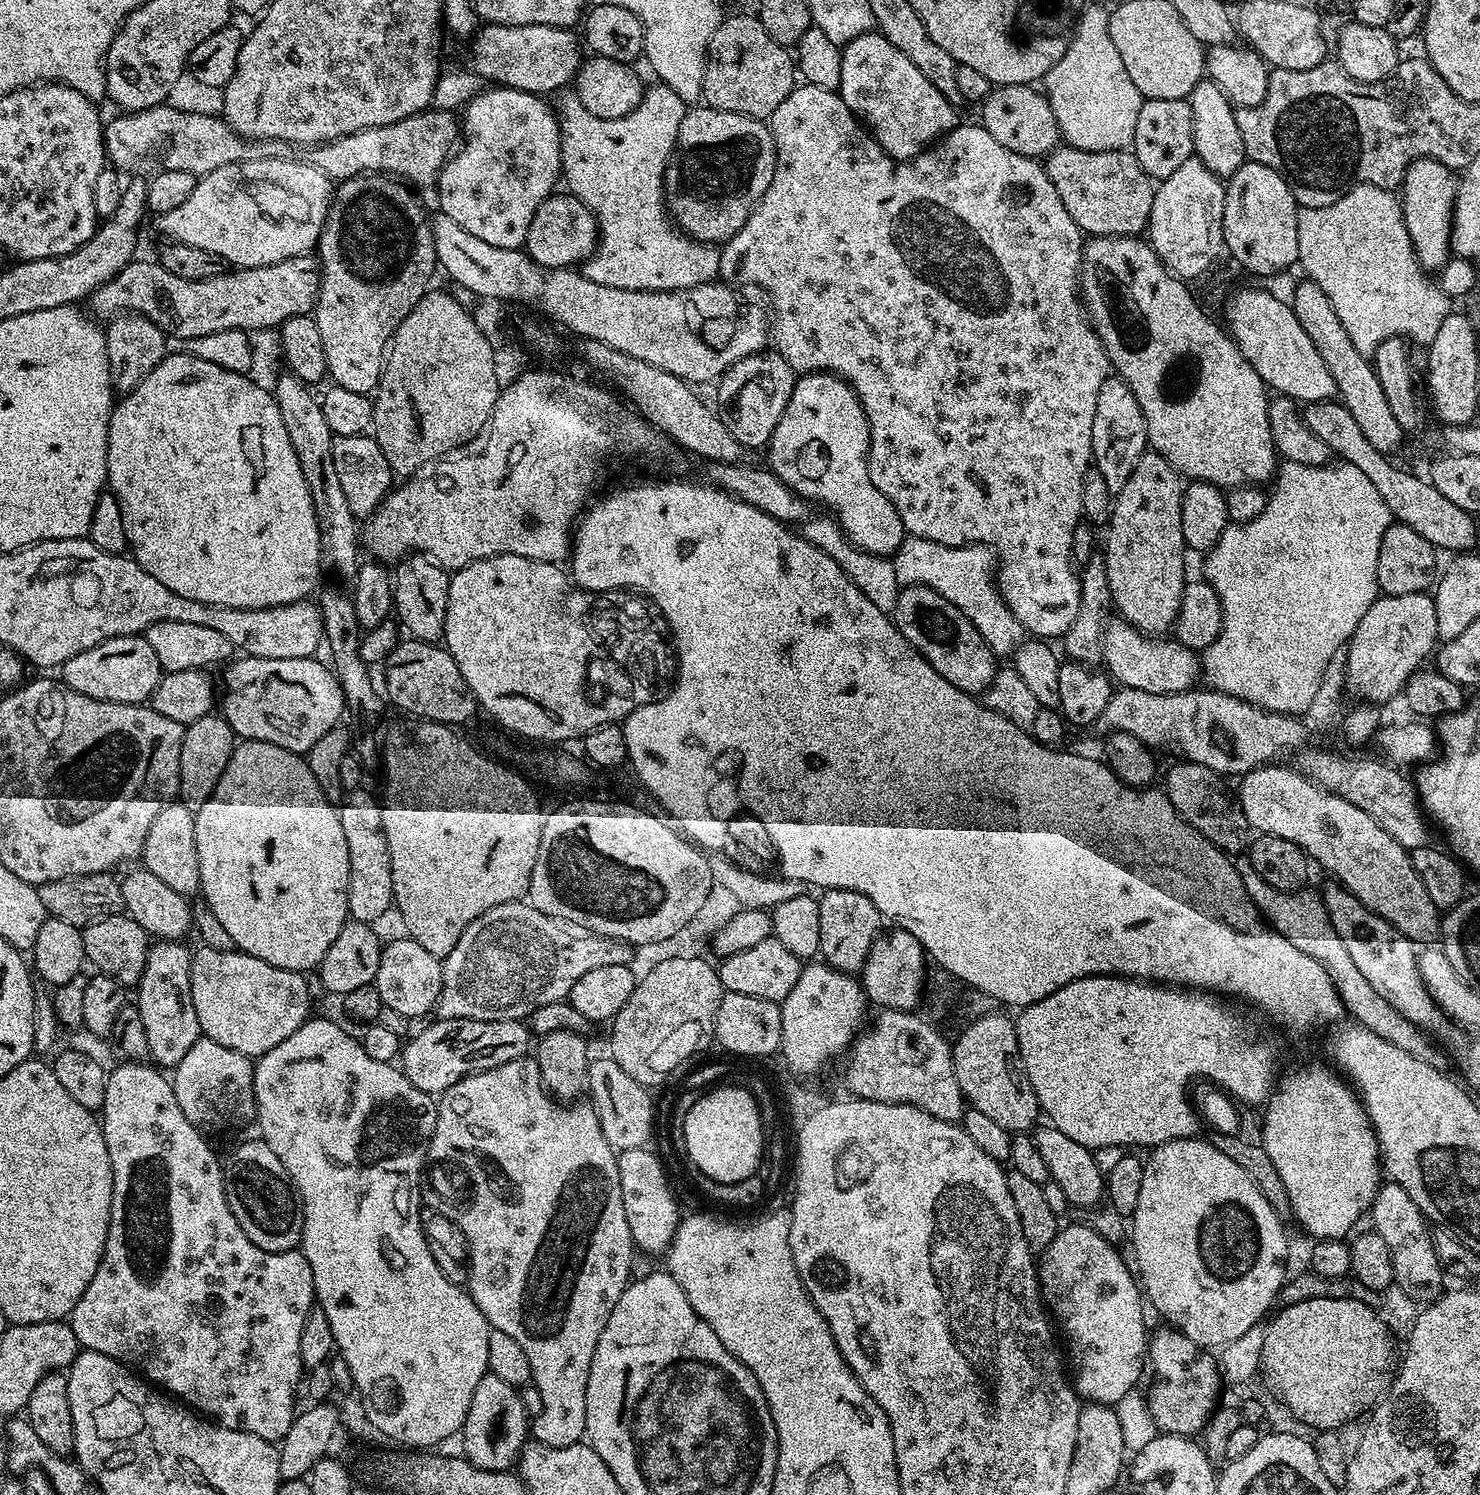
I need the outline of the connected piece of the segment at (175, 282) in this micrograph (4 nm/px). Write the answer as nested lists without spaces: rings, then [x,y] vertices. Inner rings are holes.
[[[312,254],[286,258],[270,266],[224,270],[218,276],[201,280],[178,278],[178,274],[170,274],[155,259],[140,259],[132,259],[114,278],[100,285],[92,293],[90,305],[97,312],[95,315],[103,318],[137,312],[150,318],[173,341],[202,338],[235,328],[249,334],[263,328],[275,329],[290,318],[309,315],[320,295],[320,262]]]

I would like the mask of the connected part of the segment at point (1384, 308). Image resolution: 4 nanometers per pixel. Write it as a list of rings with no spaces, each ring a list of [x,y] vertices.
[[[1356,184],[1344,192],[1338,202],[1330,202],[1330,206],[1300,208],[1298,254],[1299,267],[1304,267],[1303,275],[1322,286],[1326,298],[1330,298],[1330,306],[1334,306],[1334,314],[1338,314],[1338,322],[1342,322],[1346,334],[1350,334],[1350,342],[1354,342],[1358,354],[1363,356],[1375,357],[1376,348],[1395,336],[1407,338],[1413,345],[1430,345],[1442,322],[1446,322],[1453,311],[1453,301],[1440,289],[1439,283],[1432,281],[1431,284],[1424,277],[1427,275],[1416,260],[1397,193],[1387,188]]]

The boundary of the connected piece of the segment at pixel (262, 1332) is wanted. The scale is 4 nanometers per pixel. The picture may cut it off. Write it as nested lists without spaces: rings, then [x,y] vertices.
[[[120,1062],[115,1066],[116,1069],[108,1072],[102,1109],[102,1127],[112,1167],[110,1226],[98,1270],[94,1278],[90,1278],[90,1286],[86,1286],[86,1294],[78,1298],[72,1311],[70,1323],[74,1334],[81,1349],[114,1358],[119,1364],[135,1370],[145,1381],[159,1386],[167,1395],[216,1423],[230,1430],[249,1432],[263,1440],[280,1442],[290,1430],[292,1419],[298,1412],[295,1407],[296,1391],[301,1391],[302,1377],[306,1372],[298,1342],[302,1339],[306,1314],[316,1299],[310,1262],[306,1262],[303,1251],[267,1252],[246,1238],[246,1230],[238,1226],[238,1218],[234,1218],[234,1210],[230,1210],[230,1202],[226,1202],[221,1157],[216,1157],[215,1150],[204,1141],[205,1133],[195,1128],[186,1114],[182,1114],[182,1106],[178,1106],[171,1079],[159,1067],[148,1062]]]

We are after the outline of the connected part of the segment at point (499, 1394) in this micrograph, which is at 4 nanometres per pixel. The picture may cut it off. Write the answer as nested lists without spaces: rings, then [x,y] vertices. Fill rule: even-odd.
[[[481,1375],[470,1398],[462,1429],[463,1436],[462,1455],[474,1466],[478,1466],[478,1470],[509,1471],[519,1461],[520,1453],[524,1451],[530,1436],[530,1417],[522,1406],[518,1389],[510,1386],[510,1382],[502,1382],[502,1378],[497,1376]]]

